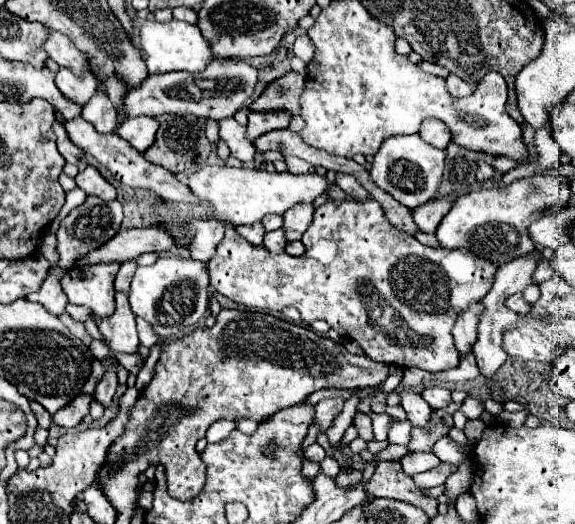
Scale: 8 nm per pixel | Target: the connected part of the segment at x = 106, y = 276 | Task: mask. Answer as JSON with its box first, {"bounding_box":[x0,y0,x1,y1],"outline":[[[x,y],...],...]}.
{"bounding_box":[61,262,117,322],"outline":[[[117,262],[73,266],[61,278],[61,286],[71,304],[87,306],[93,312],[93,318],[101,322],[107,314],[113,314],[113,280],[117,270]]]}

